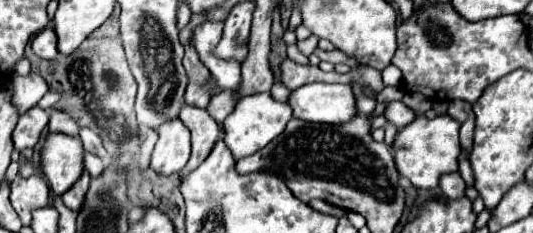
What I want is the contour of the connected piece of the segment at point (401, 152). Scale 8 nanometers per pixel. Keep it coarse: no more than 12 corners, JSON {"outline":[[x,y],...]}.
{"outline":[[405,92],[415,120],[397,132],[395,166],[433,190],[457,170],[459,124],[429,120],[431,100]]}

